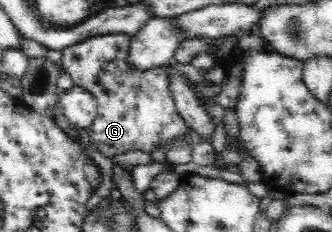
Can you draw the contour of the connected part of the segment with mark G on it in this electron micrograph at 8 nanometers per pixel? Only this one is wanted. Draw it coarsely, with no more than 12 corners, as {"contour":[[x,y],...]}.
{"contour":[[126,34],[62,50],[98,101],[87,130],[110,158],[148,152],[188,126],[166,66],[130,71]]}

